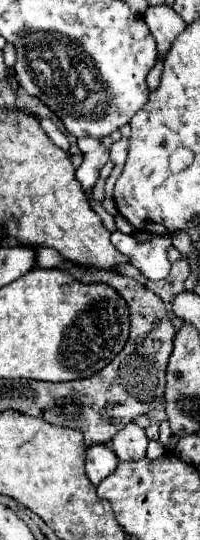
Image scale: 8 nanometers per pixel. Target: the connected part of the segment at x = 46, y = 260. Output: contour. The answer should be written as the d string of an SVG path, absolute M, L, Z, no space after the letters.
M37 248L39 268L63 268L63 264L67 264L67 260L63 260L63 256L59 256L59 252L55 252L53 248Z

